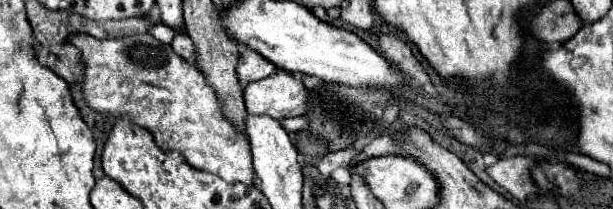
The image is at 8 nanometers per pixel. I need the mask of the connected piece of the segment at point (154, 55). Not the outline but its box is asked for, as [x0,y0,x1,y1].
[71,34,255,186]

